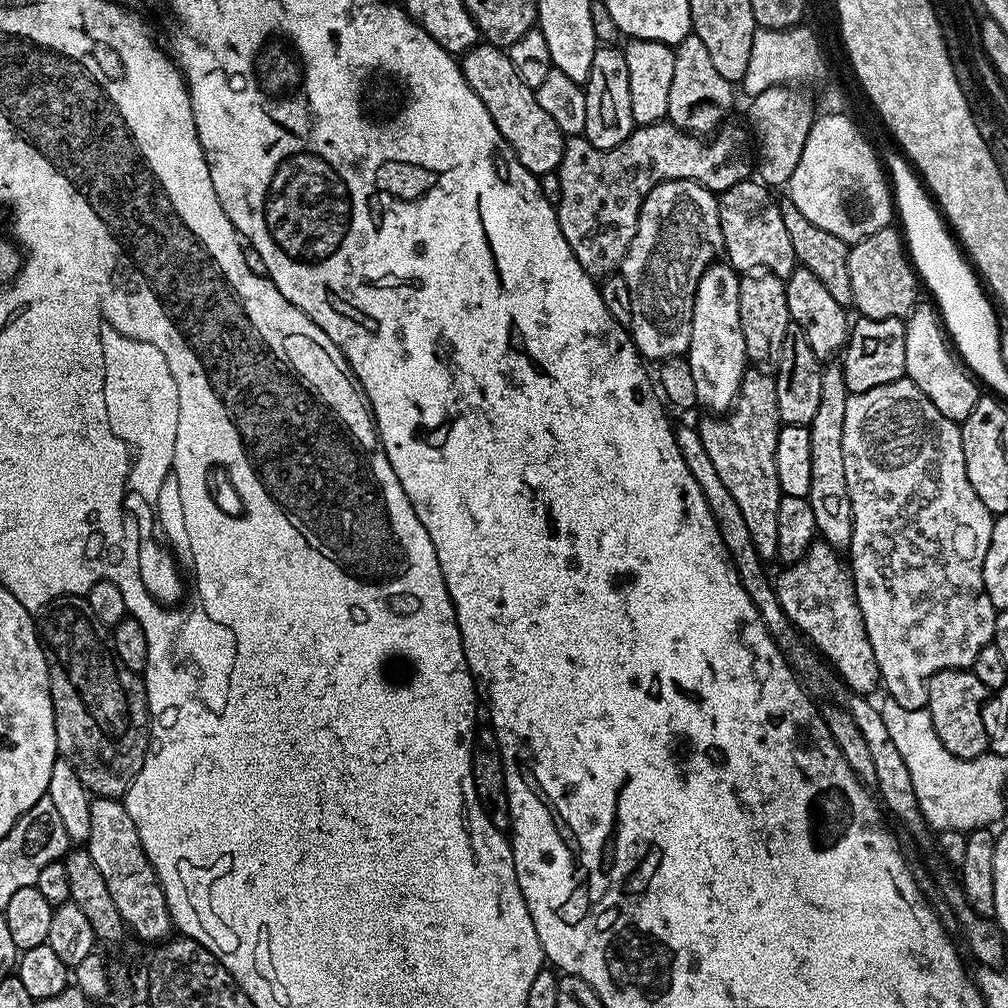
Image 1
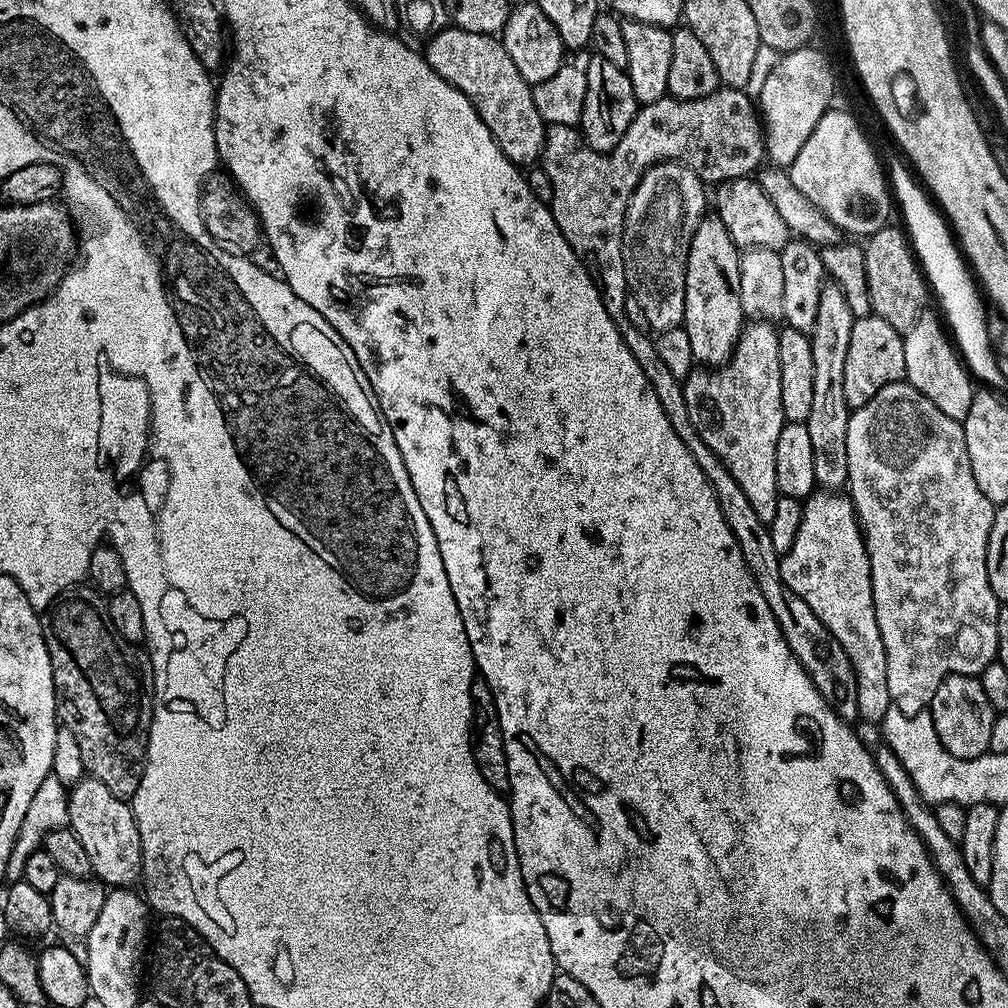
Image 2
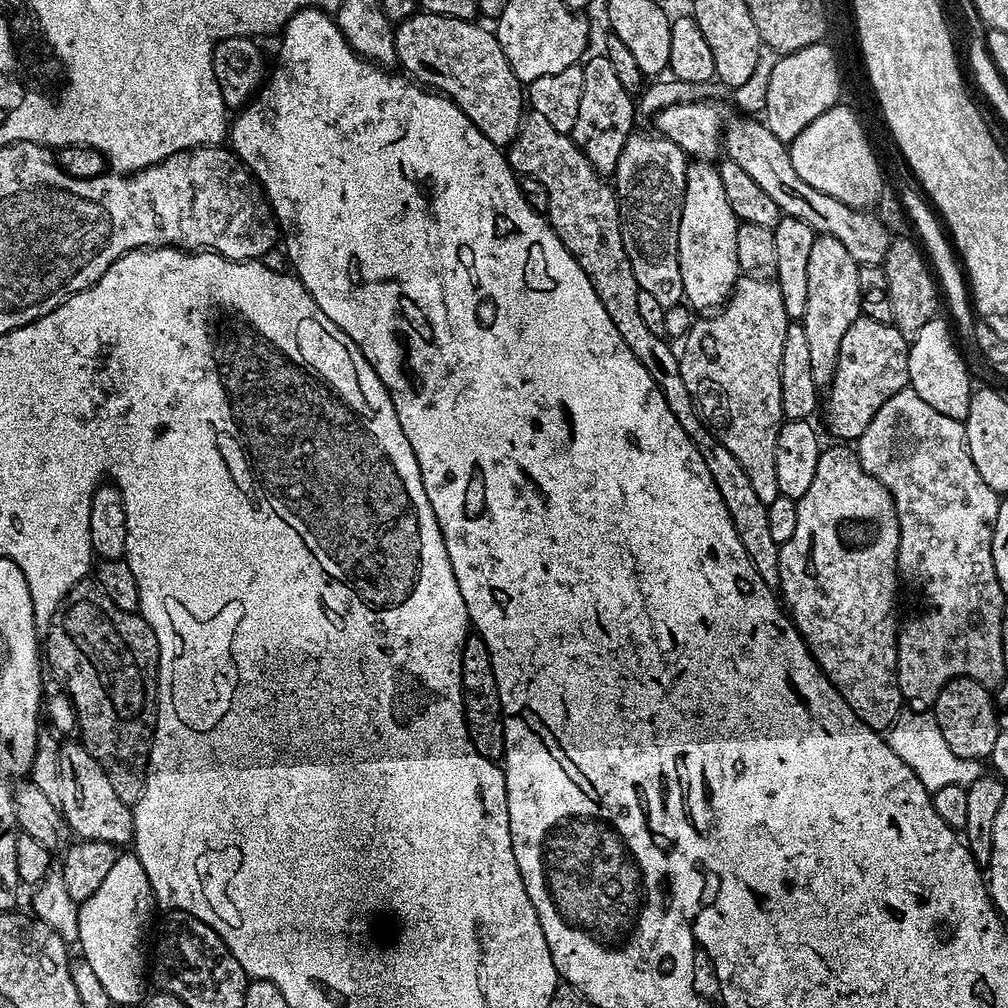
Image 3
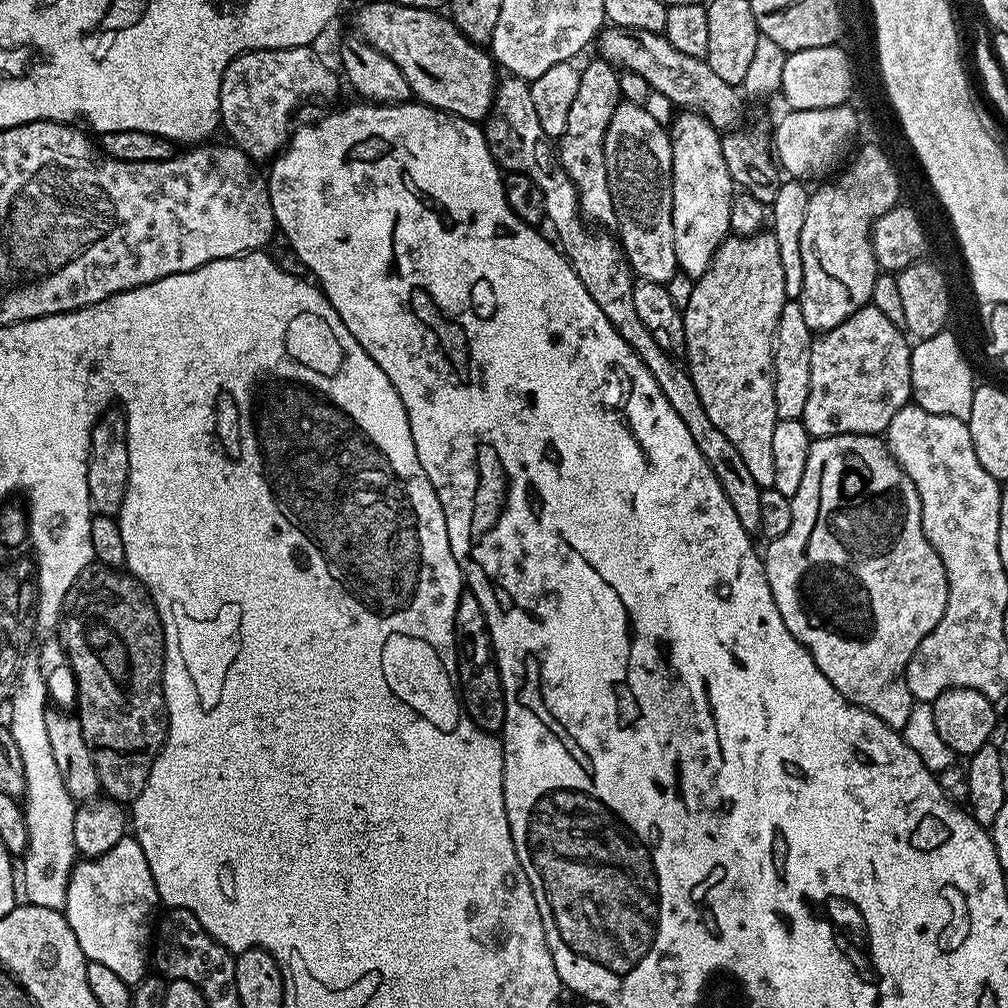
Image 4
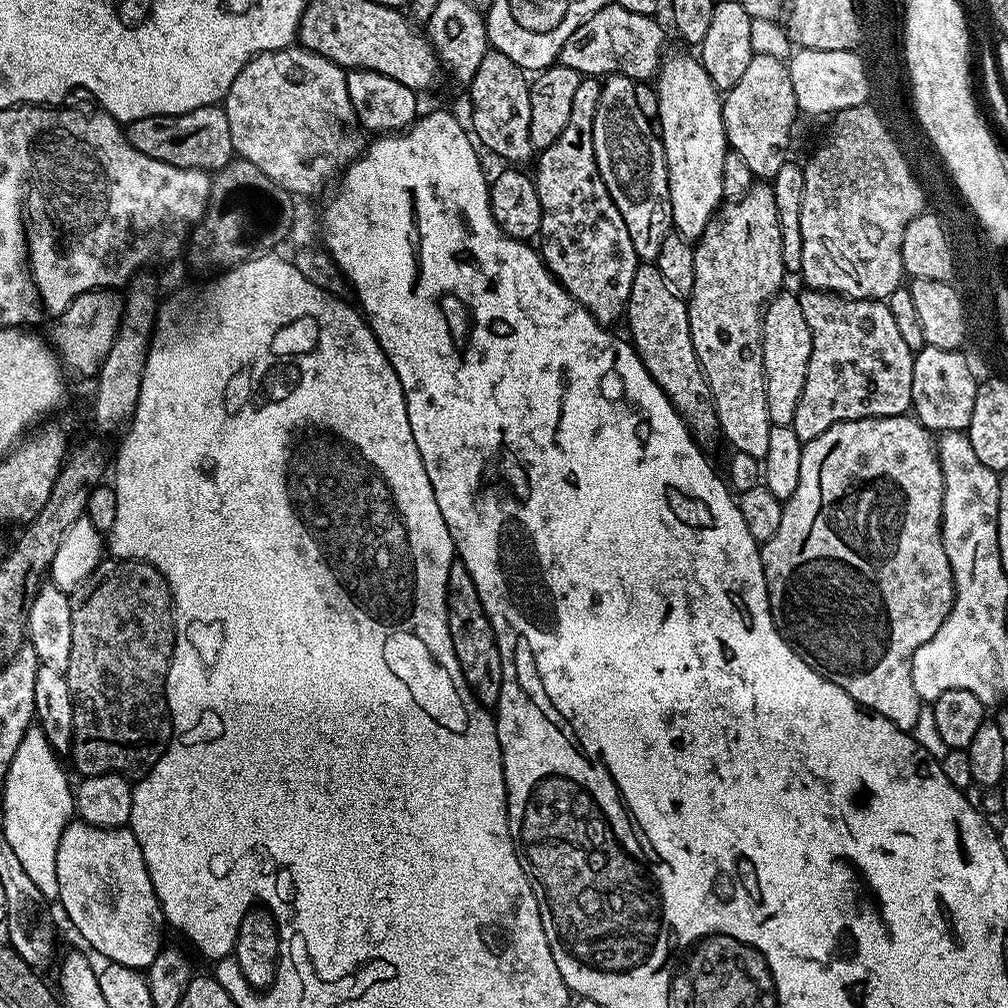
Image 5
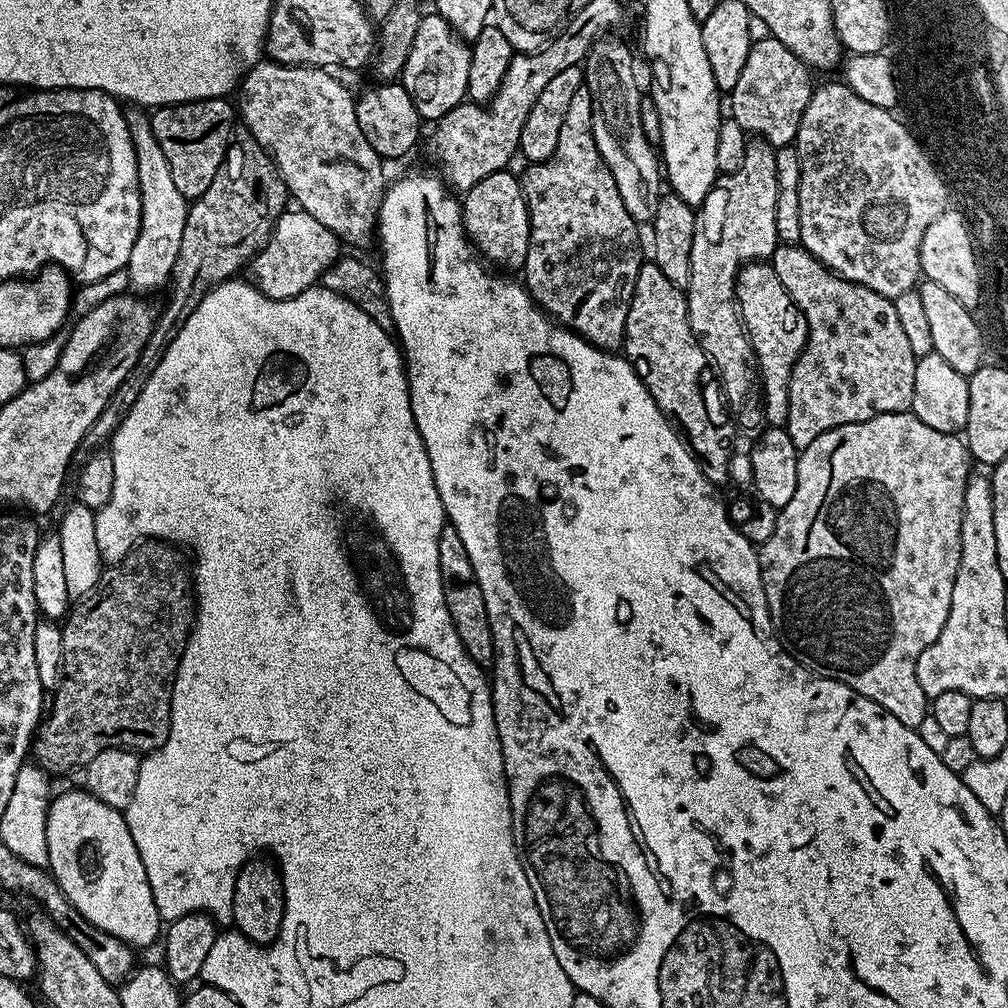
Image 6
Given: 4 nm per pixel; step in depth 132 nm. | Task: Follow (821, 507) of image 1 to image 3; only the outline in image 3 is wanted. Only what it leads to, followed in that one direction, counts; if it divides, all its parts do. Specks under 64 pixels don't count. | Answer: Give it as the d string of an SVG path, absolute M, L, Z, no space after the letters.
M817 235L814 247L810 249L806 293L806 314L802 321L806 330L806 343L810 353L810 370L817 389L827 389L838 366L838 350L842 337L854 322L860 319L860 291L858 274L861 265L850 258L850 250L833 236Z

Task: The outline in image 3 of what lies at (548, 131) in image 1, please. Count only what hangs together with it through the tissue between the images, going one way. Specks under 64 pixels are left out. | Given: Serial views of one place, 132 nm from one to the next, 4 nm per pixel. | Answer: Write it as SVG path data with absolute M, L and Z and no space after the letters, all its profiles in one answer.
M417 10L405 20L395 25L396 59L399 67L417 84L437 93L443 94L454 101L478 126L478 130L491 144L507 146L518 134L520 122L526 111L526 92L522 82L514 74L502 46L498 42L495 31L486 29L480 22L459 20L442 14L434 14Z

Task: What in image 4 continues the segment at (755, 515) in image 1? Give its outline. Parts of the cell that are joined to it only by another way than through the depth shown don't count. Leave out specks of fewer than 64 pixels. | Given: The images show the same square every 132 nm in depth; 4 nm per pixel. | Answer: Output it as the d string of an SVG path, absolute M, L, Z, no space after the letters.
M771 231L755 236L729 235L720 243L712 265L694 283L694 294L683 308L684 352L686 367L710 414L710 422L730 438L732 445L742 454L754 482L760 489L774 488L774 426L778 419L774 402L774 369L772 354L776 347L776 327L786 301L786 282L782 278L782 257L778 254L778 242Z

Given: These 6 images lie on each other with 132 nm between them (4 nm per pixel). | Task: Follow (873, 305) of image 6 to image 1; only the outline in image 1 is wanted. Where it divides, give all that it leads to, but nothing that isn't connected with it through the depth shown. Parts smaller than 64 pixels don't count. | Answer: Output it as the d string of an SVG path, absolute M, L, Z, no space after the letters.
M860 318L851 325L848 333L848 342L842 349L842 367L844 381L849 393L874 390L874 386L889 384L895 380L905 379L906 376L906 330L905 321L901 318Z

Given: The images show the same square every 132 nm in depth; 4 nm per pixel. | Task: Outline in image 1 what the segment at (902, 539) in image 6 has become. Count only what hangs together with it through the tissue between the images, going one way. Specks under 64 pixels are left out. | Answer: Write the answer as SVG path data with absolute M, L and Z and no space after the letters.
M814 542L806 550L806 554L795 564L785 567L780 577L775 577L774 583L778 602L782 602L782 610L790 618L790 622L806 638L807 643L816 649L817 653L834 669L835 675L842 681L852 694L872 694L880 684L878 662L874 658L874 650L868 641L864 619L856 601L856 588L852 584L852 573L849 565L840 561L841 553L829 544Z

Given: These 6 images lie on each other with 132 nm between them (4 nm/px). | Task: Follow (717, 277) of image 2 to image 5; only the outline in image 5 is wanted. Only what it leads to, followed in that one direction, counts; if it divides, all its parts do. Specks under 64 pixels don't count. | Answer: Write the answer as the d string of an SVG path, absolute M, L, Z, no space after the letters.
M695 55L672 56L660 65L654 87L658 98L658 131L664 144L664 157L668 167L668 185L670 186L670 202L672 203L672 226L679 235L689 242L695 242L706 230L718 209L721 207L722 194L722 162L730 149L724 133L724 106L722 92L714 86L710 74Z

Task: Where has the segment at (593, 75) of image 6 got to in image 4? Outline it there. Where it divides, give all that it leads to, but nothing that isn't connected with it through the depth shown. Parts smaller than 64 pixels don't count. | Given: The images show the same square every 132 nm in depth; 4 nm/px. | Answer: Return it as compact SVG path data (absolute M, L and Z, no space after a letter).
M622 102L616 107L604 143L606 172L616 211L615 227L620 228L618 239L624 248L628 265L632 267L633 273L639 279L666 286L670 278L678 274L674 254L674 218L672 217L672 138L669 129L663 128L648 111L647 107L627 102Z

